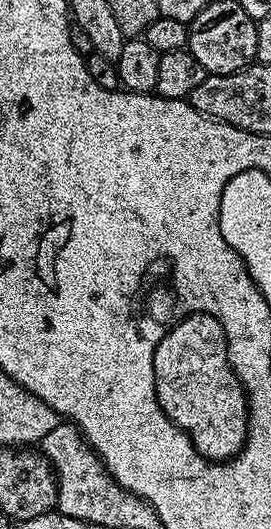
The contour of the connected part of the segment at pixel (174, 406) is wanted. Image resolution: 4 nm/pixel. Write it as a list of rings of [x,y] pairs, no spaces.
[[[188,313],[186,317],[176,320],[175,324],[168,329],[167,334],[161,339],[161,343],[157,343],[157,351],[153,355],[153,375],[155,376],[155,397],[163,408],[163,414],[178,429],[182,429],[184,433],[189,435],[193,447],[202,457],[206,457],[208,461],[230,461],[231,458],[239,456],[247,441],[247,392],[243,390],[243,384],[237,379],[234,364],[227,354],[227,336],[219,320],[207,313]]]

